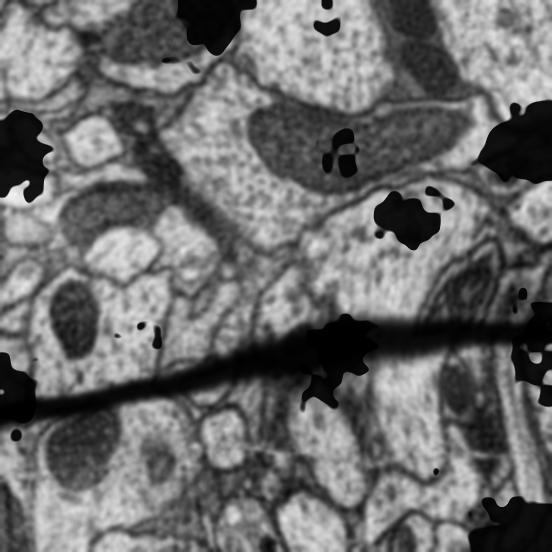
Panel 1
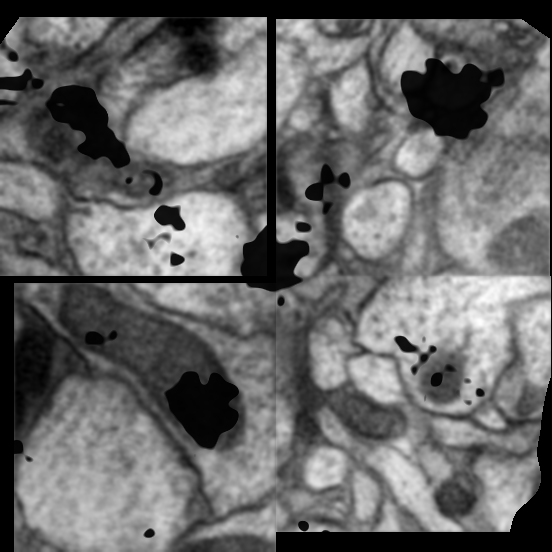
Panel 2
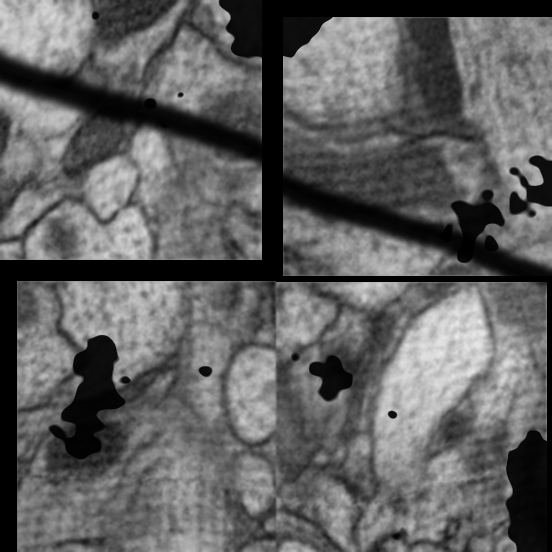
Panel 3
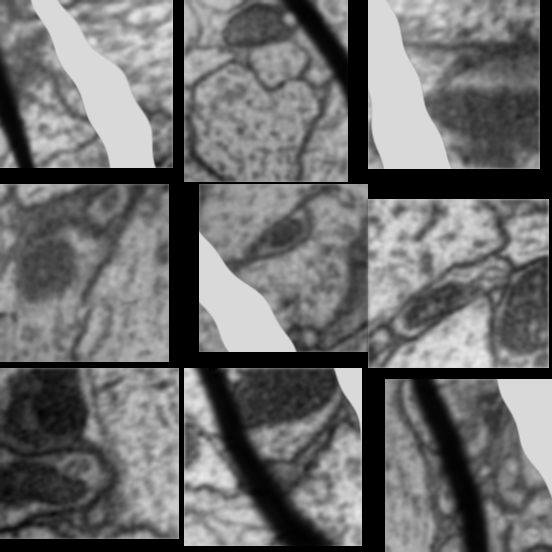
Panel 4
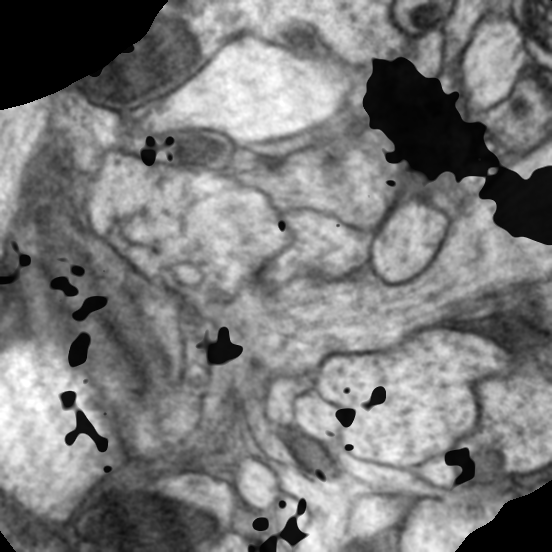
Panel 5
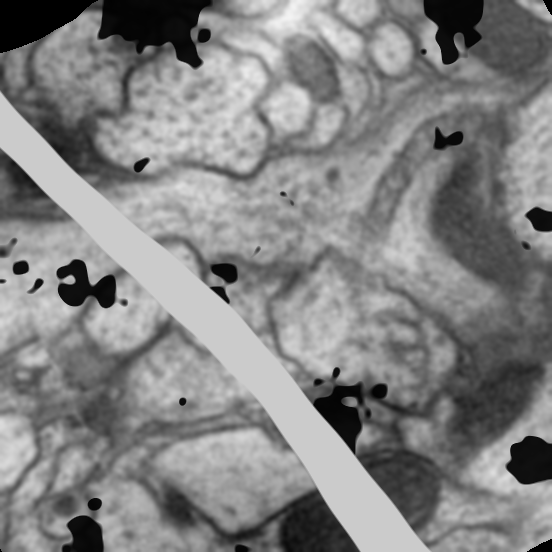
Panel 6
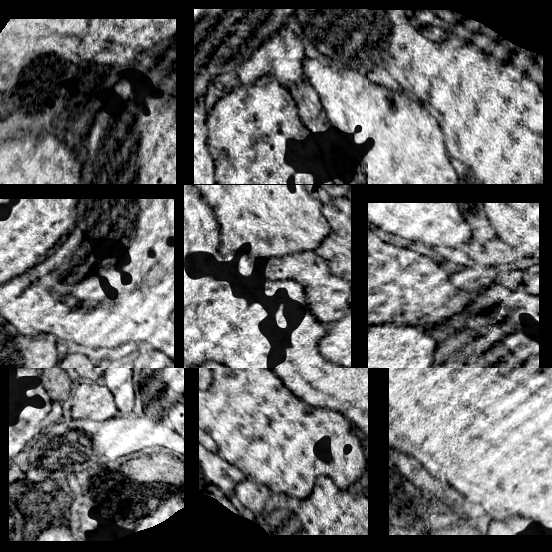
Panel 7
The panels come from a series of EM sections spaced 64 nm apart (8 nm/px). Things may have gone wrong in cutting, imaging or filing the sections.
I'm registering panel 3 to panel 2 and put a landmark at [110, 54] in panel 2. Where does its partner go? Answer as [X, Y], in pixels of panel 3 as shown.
[532, 374]

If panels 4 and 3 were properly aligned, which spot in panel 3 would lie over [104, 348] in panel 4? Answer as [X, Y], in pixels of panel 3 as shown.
[132, 516]

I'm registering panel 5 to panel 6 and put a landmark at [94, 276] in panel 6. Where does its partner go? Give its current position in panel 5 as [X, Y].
[444, 258]

